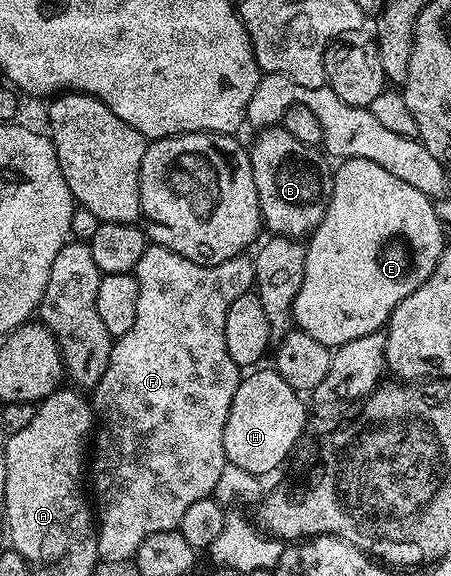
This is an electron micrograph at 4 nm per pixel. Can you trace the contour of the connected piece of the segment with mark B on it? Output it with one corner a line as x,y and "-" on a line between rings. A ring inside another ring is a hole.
283,126
266,127
256,135
257,140
253,147
251,143
248,152
264,230
304,240
313,234
327,213
333,192
334,168
329,167
330,160
318,148
303,145
303,141
291,137

